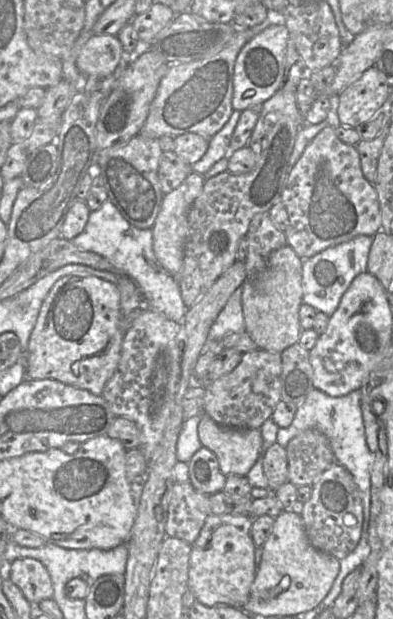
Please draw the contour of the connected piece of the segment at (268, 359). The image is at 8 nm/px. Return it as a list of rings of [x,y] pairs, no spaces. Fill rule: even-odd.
[[[257,348],[242,354],[241,362],[230,373],[205,386],[204,412],[218,425],[240,430],[260,429],[271,418],[277,404],[281,401],[282,361],[280,353]]]

